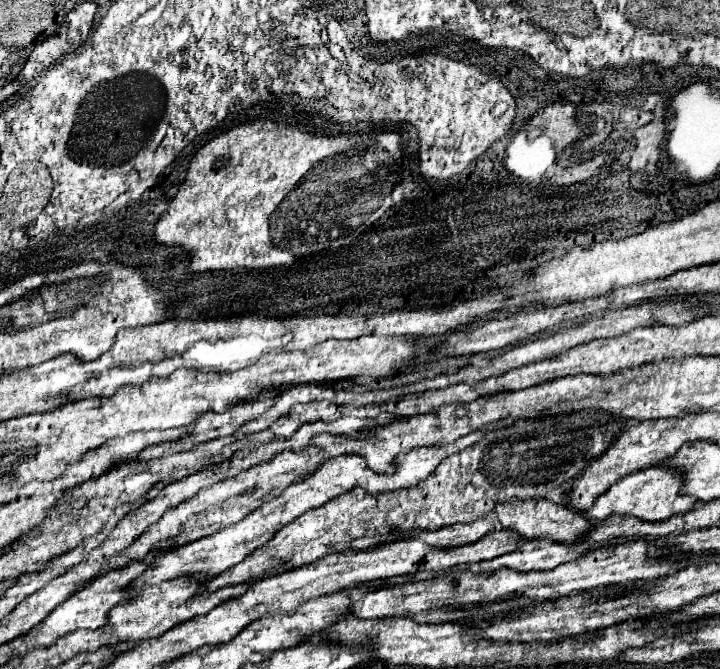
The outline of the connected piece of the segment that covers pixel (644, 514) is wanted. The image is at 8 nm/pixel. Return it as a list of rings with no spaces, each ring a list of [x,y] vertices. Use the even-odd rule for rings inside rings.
[[[647,468],[647,470],[637,470],[621,480],[617,480],[607,492],[597,496],[593,506],[589,510],[583,510],[583,516],[603,522],[611,516],[633,516],[639,520],[647,522],[665,522],[675,514],[687,512],[695,506],[695,498],[691,496],[681,496],[679,492],[679,472],[673,468]]]

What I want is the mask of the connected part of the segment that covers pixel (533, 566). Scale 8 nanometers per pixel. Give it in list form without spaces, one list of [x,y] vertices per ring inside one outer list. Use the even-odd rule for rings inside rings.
[[[523,540],[515,552],[497,556],[493,560],[483,560],[475,564],[475,572],[479,574],[493,574],[501,568],[511,568],[517,572],[531,572],[531,570],[551,570],[563,562],[571,562],[585,554],[589,548],[559,548],[559,544],[551,544],[551,540]]]

